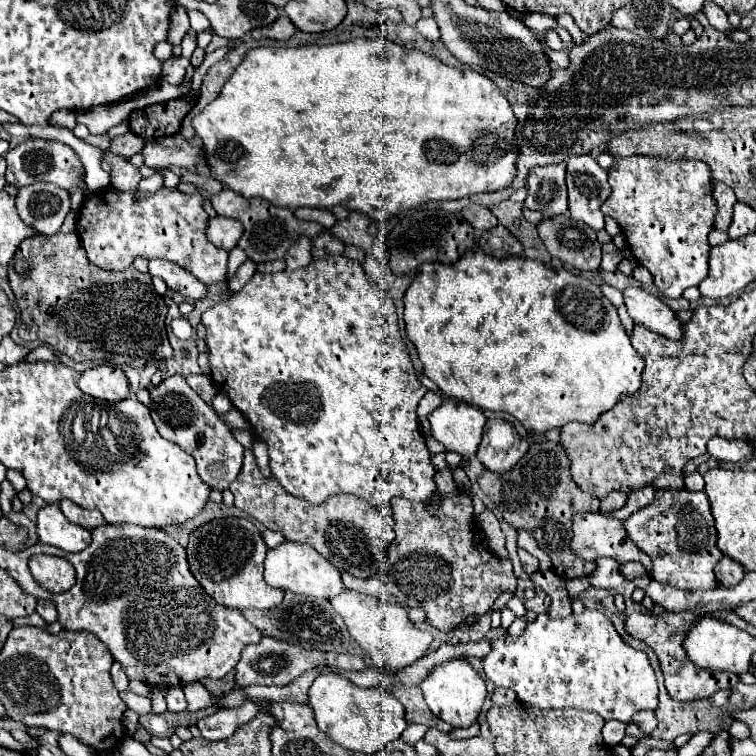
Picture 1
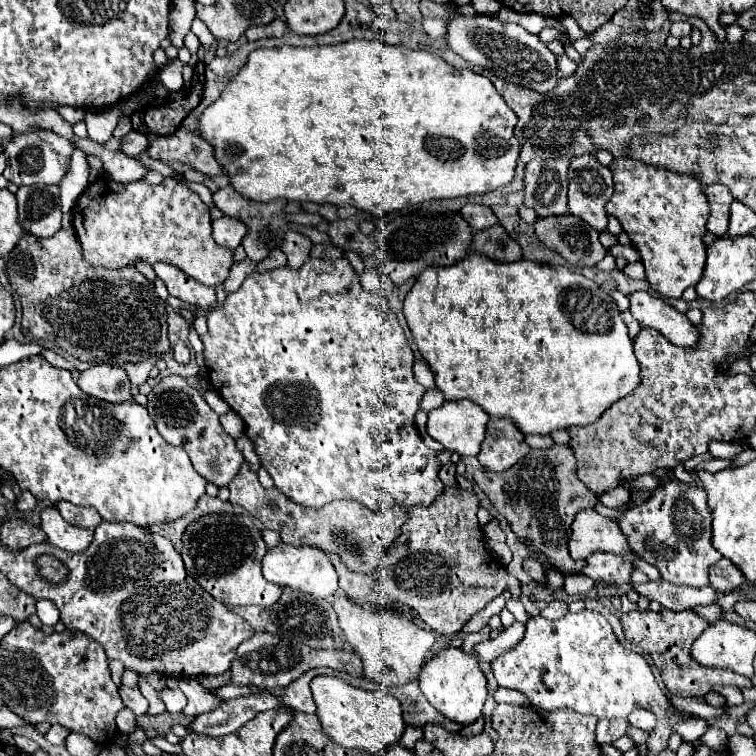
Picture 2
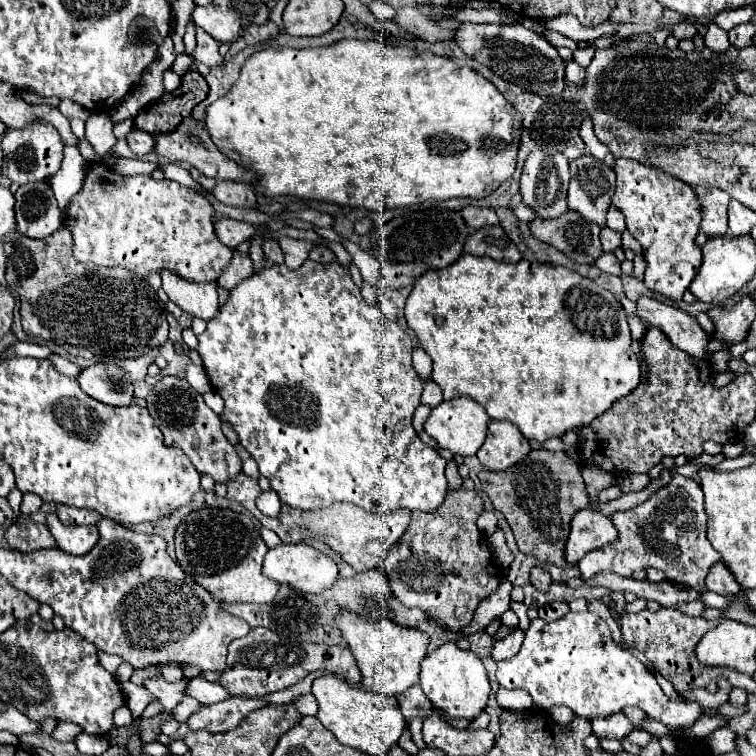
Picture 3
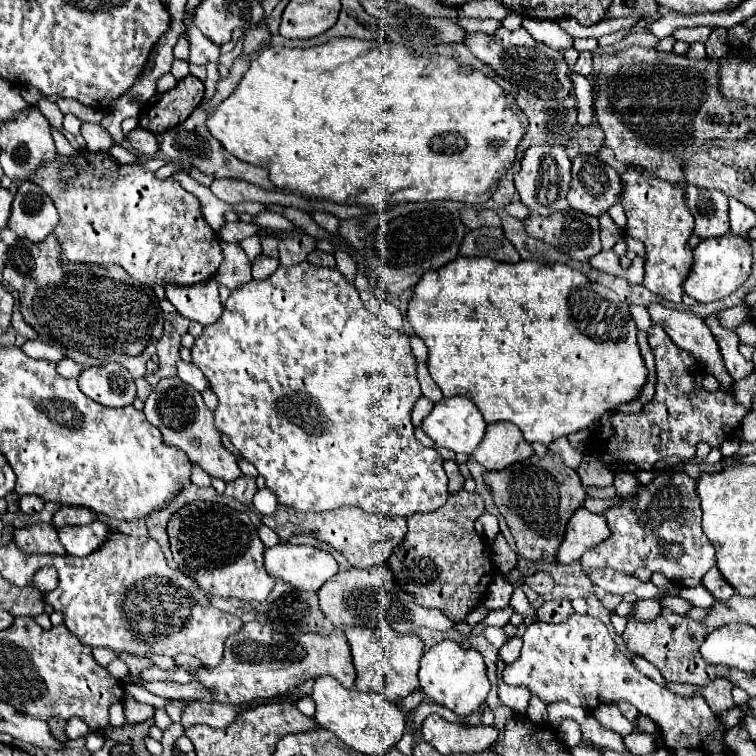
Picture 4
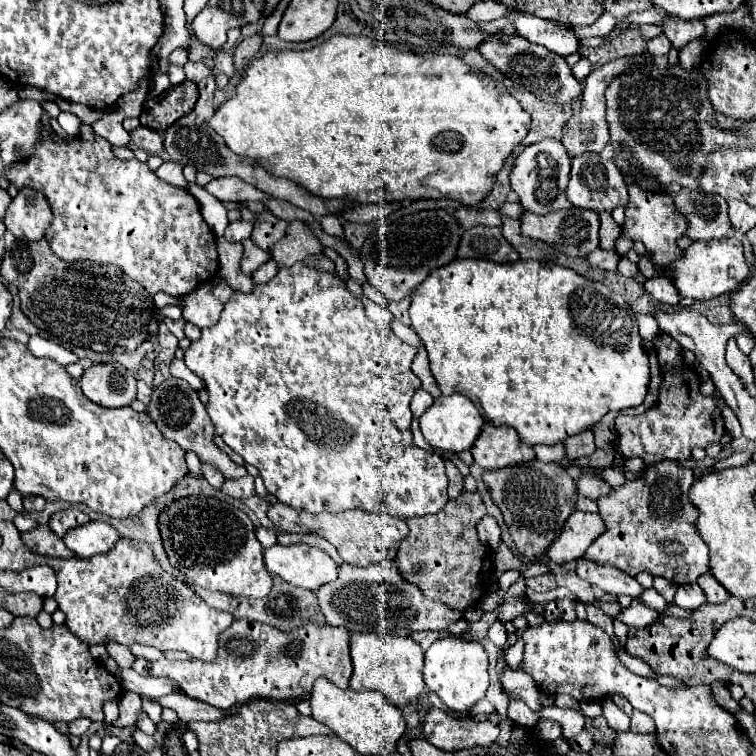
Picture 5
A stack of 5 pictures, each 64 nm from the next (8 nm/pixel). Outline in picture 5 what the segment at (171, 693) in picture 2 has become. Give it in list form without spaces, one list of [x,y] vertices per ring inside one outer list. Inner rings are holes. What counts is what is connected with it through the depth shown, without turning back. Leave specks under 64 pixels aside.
[[[240,618],[228,630],[222,632],[220,650],[214,662],[150,662],[144,658],[136,658],[134,670],[142,676],[172,678],[188,696],[204,700],[216,708],[230,710],[234,706],[248,704],[252,698],[302,698],[310,694],[314,680],[320,676],[332,680],[338,688],[348,688],[352,676],[350,634],[346,628],[314,624],[294,628],[292,632],[280,632],[270,624]]]

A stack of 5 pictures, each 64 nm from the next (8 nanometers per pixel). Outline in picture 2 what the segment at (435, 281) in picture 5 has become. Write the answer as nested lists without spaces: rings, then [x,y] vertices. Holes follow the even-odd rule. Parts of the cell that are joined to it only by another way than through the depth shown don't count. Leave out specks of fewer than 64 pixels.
[[[470,252],[464,260],[448,266],[448,268],[426,268],[414,282],[412,290],[404,298],[404,316],[412,338],[428,362],[430,372],[434,374],[436,386],[442,390],[446,400],[472,400],[474,404],[482,406],[494,418],[510,418],[522,434],[550,434],[558,428],[568,426],[588,426],[596,422],[616,400],[632,394],[640,384],[640,364],[632,350],[632,340],[628,338],[628,328],[620,318],[620,310],[614,300],[592,280],[584,278],[568,270],[566,266],[546,266],[532,260],[516,260],[516,262],[494,262],[478,252]]]

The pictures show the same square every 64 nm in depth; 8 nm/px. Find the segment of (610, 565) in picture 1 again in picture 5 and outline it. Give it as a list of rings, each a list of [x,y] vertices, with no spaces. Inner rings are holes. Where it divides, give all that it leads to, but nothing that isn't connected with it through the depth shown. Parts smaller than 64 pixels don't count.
[[[664,460],[648,466],[640,480],[628,480],[624,486],[612,490],[610,496],[600,498],[598,508],[606,532],[592,542],[584,558],[596,564],[612,564],[630,576],[646,570],[678,586],[694,584],[708,572],[708,544],[696,532],[696,506],[688,502],[692,482],[690,468]]]

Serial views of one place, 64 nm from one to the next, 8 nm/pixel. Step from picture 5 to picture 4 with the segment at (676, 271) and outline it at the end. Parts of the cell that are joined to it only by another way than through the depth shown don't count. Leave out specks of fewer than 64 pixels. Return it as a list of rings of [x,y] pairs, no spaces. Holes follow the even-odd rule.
[[[724,234],[720,238],[702,240],[694,248],[694,266],[684,282],[684,292],[698,302],[716,302],[738,290],[752,272],[752,246],[748,238]]]

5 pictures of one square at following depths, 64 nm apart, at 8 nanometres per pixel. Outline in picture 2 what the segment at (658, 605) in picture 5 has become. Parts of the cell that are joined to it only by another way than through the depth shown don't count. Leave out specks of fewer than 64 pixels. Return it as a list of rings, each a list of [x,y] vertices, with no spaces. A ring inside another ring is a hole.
[[[710,604],[710,606],[700,606],[694,610],[696,614],[704,616],[708,622],[716,622],[720,618],[724,618],[724,610],[718,606],[718,604]]]

